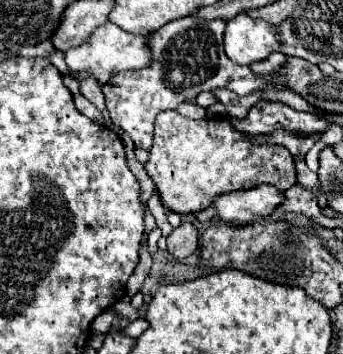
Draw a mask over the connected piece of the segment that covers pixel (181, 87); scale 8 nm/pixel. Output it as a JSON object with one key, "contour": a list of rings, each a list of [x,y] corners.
{"contour":[[[186,16],[168,22],[160,30],[148,36],[148,48],[152,50],[152,62],[144,70],[126,70],[114,74],[106,84],[102,84],[104,102],[110,112],[110,120],[120,126],[136,146],[152,146],[152,124],[158,112],[174,110],[180,102],[194,102],[204,90],[226,88],[238,96],[246,96],[266,86],[276,86],[274,74],[254,76],[248,66],[236,66],[224,54],[222,34],[226,30],[224,20],[200,22],[196,16]]]}

